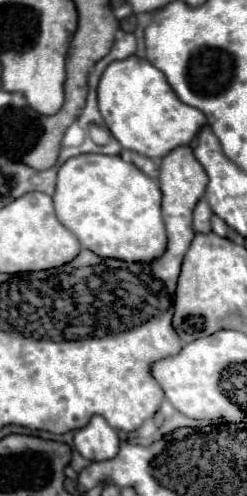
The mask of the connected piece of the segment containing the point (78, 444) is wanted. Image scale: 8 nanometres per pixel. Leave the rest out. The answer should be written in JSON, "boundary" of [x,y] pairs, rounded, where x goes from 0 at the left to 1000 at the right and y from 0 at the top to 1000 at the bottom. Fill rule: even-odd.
{"boundary":[[[377,839],[344,863],[304,871],[296,891],[304,907],[368,931],[441,927],[482,907],[482,879],[417,839]]]}

